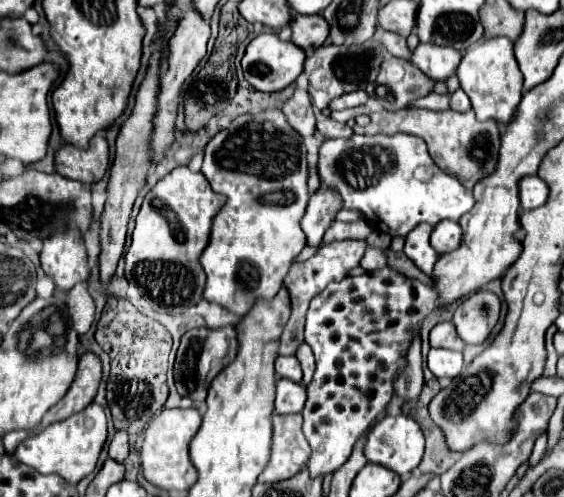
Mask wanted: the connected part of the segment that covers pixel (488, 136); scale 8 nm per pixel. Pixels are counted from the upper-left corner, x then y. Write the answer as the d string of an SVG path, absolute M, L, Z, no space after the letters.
M408 107L402 111L376 111L370 113L370 123L366 127L354 127L356 133L362 135L394 135L394 133L408 133L418 135L426 141L428 153L434 159L434 163L450 173L456 175L456 179L466 187L472 189L478 181L486 177L486 173L492 173L498 163L498 149L500 149L500 131L496 131L496 123L478 123L474 113L456 113L456 111L428 111L418 107Z

